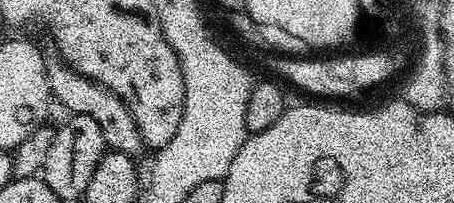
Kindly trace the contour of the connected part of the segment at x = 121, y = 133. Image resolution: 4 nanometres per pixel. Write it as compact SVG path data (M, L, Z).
M51 60L47 63L47 79L51 89L52 99L59 102L67 109L68 115L80 114L90 116L91 119L101 127L101 136L105 136L105 144L108 150L116 150L122 154L139 156L145 150L143 142L139 138L137 126L127 105L111 90L104 89L93 79L83 74L76 74L66 62L62 60Z

